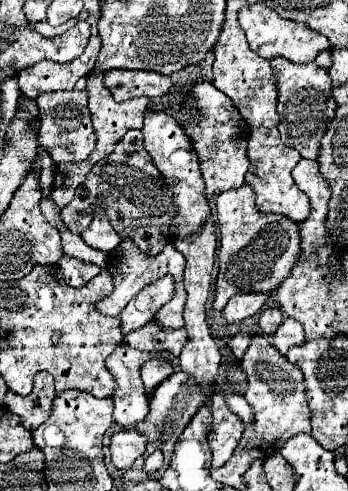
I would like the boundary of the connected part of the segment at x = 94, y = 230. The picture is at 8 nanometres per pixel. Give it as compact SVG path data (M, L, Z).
M95 206L93 220L91 220L89 228L81 234L81 238L91 248L97 248L103 252L111 252L121 242L121 236L115 232L115 228L109 222L109 216L105 214L105 210L101 206Z

